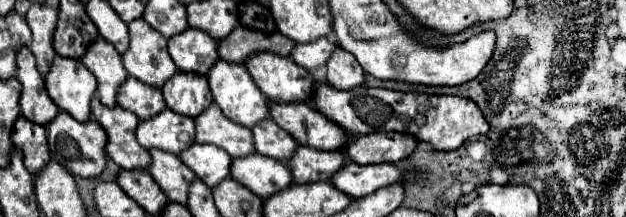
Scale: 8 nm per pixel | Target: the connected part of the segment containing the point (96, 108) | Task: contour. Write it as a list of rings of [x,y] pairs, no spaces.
[[[98,97],[92,99],[92,119],[102,125],[102,129],[108,135],[108,157],[118,163],[124,171],[132,169],[148,169],[152,163],[150,153],[138,145],[136,141],[136,125],[140,119],[124,111],[122,107],[108,109],[106,105],[100,103]]]

